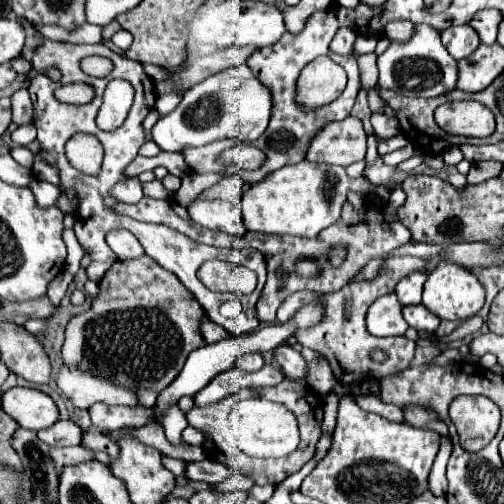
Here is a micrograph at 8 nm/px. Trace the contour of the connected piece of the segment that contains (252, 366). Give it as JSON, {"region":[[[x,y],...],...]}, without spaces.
{"region":[[[243,354],[237,362],[237,366],[241,366],[243,370],[249,370],[249,372],[259,370],[263,364],[265,364],[265,360],[261,354]]]}

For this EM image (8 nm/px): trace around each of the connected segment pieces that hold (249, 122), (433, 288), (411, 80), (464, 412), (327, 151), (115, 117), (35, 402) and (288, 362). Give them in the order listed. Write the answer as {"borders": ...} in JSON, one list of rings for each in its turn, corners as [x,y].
{"borders":[[[[247,64],[227,68],[205,78],[183,94],[181,104],[153,126],[153,142],[163,150],[179,152],[191,146],[205,146],[215,140],[233,138],[239,142],[257,140],[271,118],[271,90],[249,70]]],[[[441,262],[427,276],[425,290],[423,290],[423,304],[433,314],[437,314],[441,320],[467,320],[467,318],[475,316],[483,308],[483,304],[485,304],[485,288],[477,280],[477,276],[473,272],[469,272],[467,268],[461,268],[457,264],[449,264],[449,262]]],[[[427,24],[415,26],[415,36],[407,44],[391,42],[391,46],[377,58],[379,86],[383,90],[397,90],[403,96],[435,98],[447,94],[457,84],[457,60],[441,44],[441,36]]],[[[457,396],[449,404],[449,418],[457,428],[461,448],[479,452],[495,438],[501,414],[489,398]]],[[[347,116],[341,122],[327,124],[309,146],[307,160],[349,166],[365,158],[365,130],[359,118]]],[[[111,80],[107,84],[103,104],[97,114],[97,126],[101,130],[115,130],[115,126],[121,126],[133,106],[135,90],[127,80]]],[[[15,386],[5,394],[1,394],[1,404],[3,410],[15,422],[19,422],[21,428],[29,430],[41,430],[53,426],[59,418],[59,408],[55,400],[49,394],[39,392],[35,388]]],[[[283,344],[283,346],[275,348],[275,360],[279,362],[279,366],[285,372],[285,376],[289,376],[293,380],[305,376],[305,360],[289,344]]]]}

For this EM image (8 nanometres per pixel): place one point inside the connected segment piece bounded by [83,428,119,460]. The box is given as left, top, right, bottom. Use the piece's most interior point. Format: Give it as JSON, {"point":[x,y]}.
{"point":[96,440]}

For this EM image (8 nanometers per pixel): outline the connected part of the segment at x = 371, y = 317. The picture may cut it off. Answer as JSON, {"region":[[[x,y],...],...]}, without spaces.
{"region":[[[395,292],[379,296],[367,312],[367,330],[373,336],[403,336],[409,324],[401,316],[401,302]]]}

